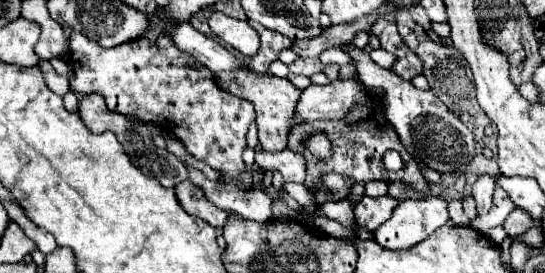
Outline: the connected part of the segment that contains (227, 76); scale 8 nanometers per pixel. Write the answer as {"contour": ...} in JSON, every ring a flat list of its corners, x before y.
{"contour":[[236,69,236,71,226,71,220,75,214,75,214,81,220,89,224,89,232,95,244,97,244,99,254,103,256,115,258,115,256,117,258,141,260,141,262,151,276,153,276,151,282,151,286,147,286,135,290,131,290,117,294,113,294,107,296,107,300,93,302,93,300,89,296,89,288,79,280,79,280,77,270,75,270,73,260,75,260,73,246,71,246,69]]}

